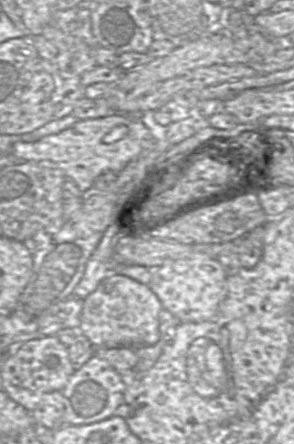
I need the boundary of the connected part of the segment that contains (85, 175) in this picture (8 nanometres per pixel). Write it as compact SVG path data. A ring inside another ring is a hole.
M111 112L101 118L78 120L58 134L47 135L35 142L18 141L13 144L12 153L17 161L37 162L62 170L83 194L88 194L94 191L96 177L107 170L121 171L147 147L149 139L150 131L139 119Z

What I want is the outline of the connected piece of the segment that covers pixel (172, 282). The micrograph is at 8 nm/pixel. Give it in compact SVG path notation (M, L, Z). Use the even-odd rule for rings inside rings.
M203 253L166 260L152 269L150 289L160 300L163 308L171 312L180 322L204 322L213 319L219 312L226 295L227 274L221 263Z

